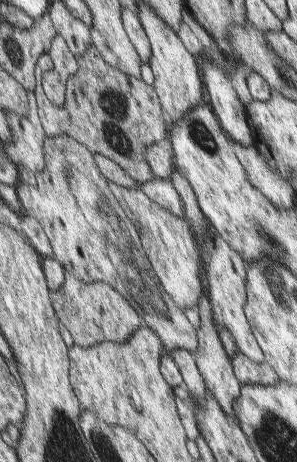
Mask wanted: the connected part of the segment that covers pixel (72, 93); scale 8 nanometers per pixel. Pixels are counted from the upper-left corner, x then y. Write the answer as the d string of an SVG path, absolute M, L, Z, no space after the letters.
M89 47L78 63L80 71L69 78L64 106L54 106L42 88L44 71L54 67L50 53L40 56L36 64L36 102L38 116L46 130L46 136L68 135L85 145L92 153L99 153L115 161L125 169L138 184L146 184L156 177L148 165L148 148L154 143L165 143L168 119L159 102L159 96L146 80L125 74L107 62L101 50Z

